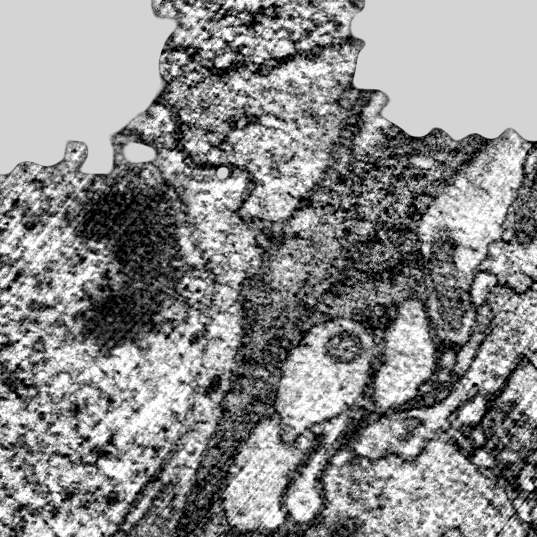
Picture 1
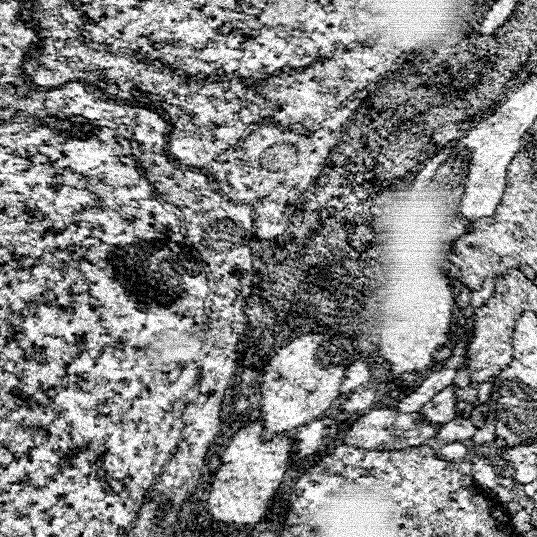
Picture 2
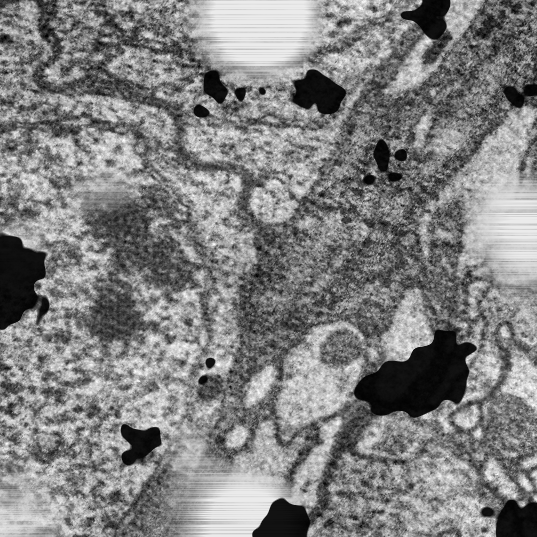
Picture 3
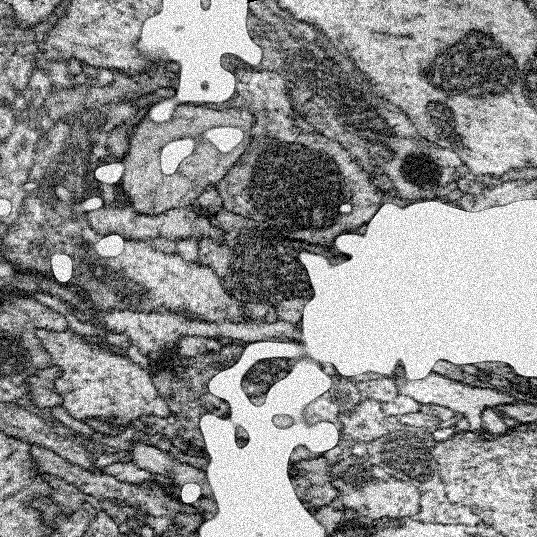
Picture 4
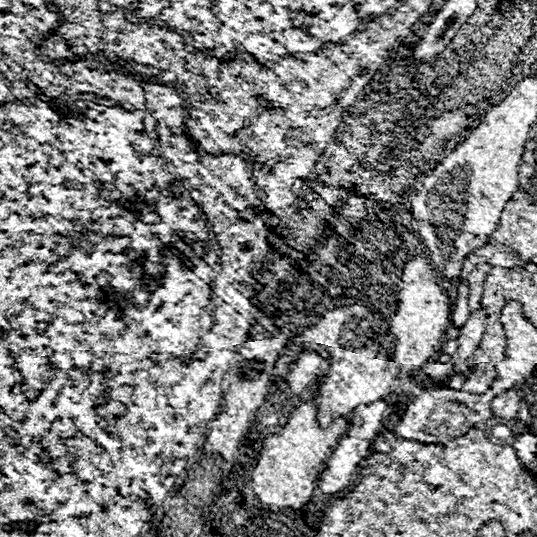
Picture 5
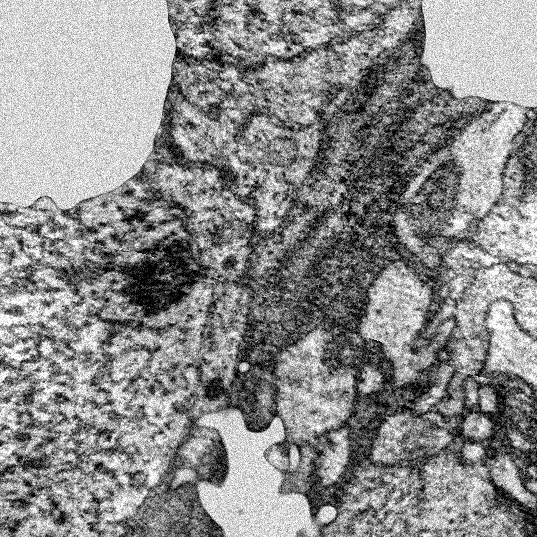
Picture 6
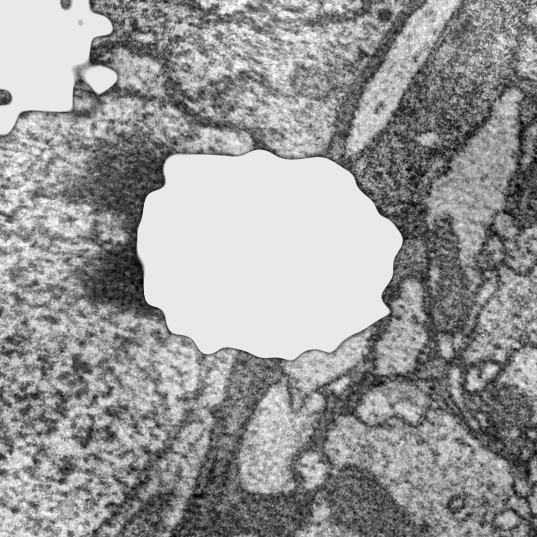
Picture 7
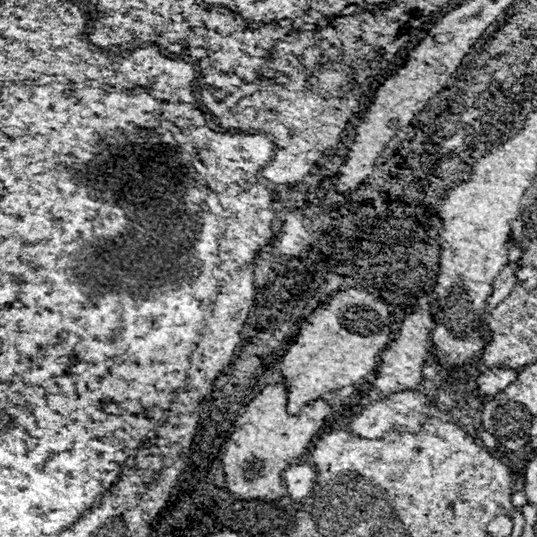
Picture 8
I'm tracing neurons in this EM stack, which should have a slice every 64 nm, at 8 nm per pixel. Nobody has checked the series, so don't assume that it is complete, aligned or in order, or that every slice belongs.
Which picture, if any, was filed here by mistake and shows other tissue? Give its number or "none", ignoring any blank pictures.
4

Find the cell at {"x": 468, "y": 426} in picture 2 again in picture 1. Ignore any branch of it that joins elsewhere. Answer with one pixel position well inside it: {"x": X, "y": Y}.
{"x": 472, "y": 413}

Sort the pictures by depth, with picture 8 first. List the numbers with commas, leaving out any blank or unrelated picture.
8, 7, 1, 3, 5, 6, 2

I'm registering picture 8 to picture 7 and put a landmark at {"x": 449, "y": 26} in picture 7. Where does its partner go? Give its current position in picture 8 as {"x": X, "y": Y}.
{"x": 487, "y": 33}

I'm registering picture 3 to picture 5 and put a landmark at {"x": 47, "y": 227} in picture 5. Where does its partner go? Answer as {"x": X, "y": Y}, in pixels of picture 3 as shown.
{"x": 41, "y": 245}

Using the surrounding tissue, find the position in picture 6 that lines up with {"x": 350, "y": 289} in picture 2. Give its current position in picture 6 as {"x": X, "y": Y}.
{"x": 333, "y": 279}

